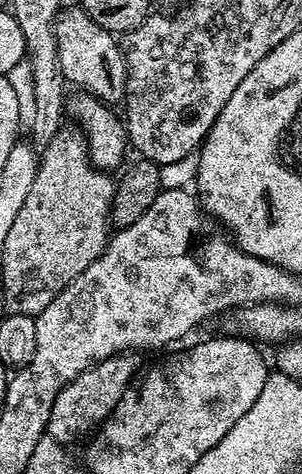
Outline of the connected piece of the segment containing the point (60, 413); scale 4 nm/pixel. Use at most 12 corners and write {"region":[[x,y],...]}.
{"region":[[134,354],[113,356],[68,382],[46,435],[67,446],[114,413],[139,375]]}

